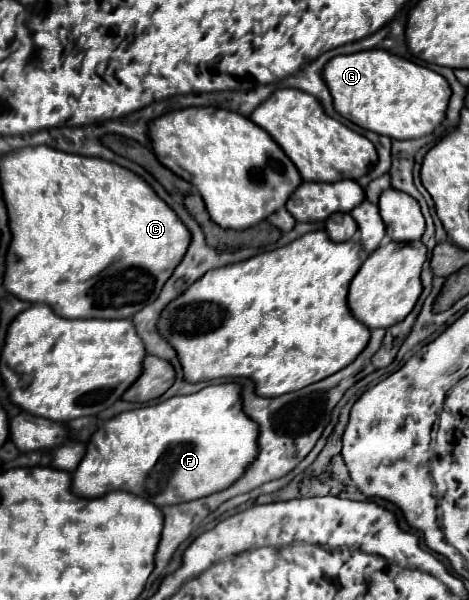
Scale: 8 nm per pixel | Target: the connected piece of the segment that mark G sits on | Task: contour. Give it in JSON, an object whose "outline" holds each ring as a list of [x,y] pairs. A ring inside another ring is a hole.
{"outline":[[[383,49],[337,55],[325,63],[321,77],[341,117],[391,139],[417,139],[429,135],[445,119],[451,97],[447,81],[439,73]]]}

